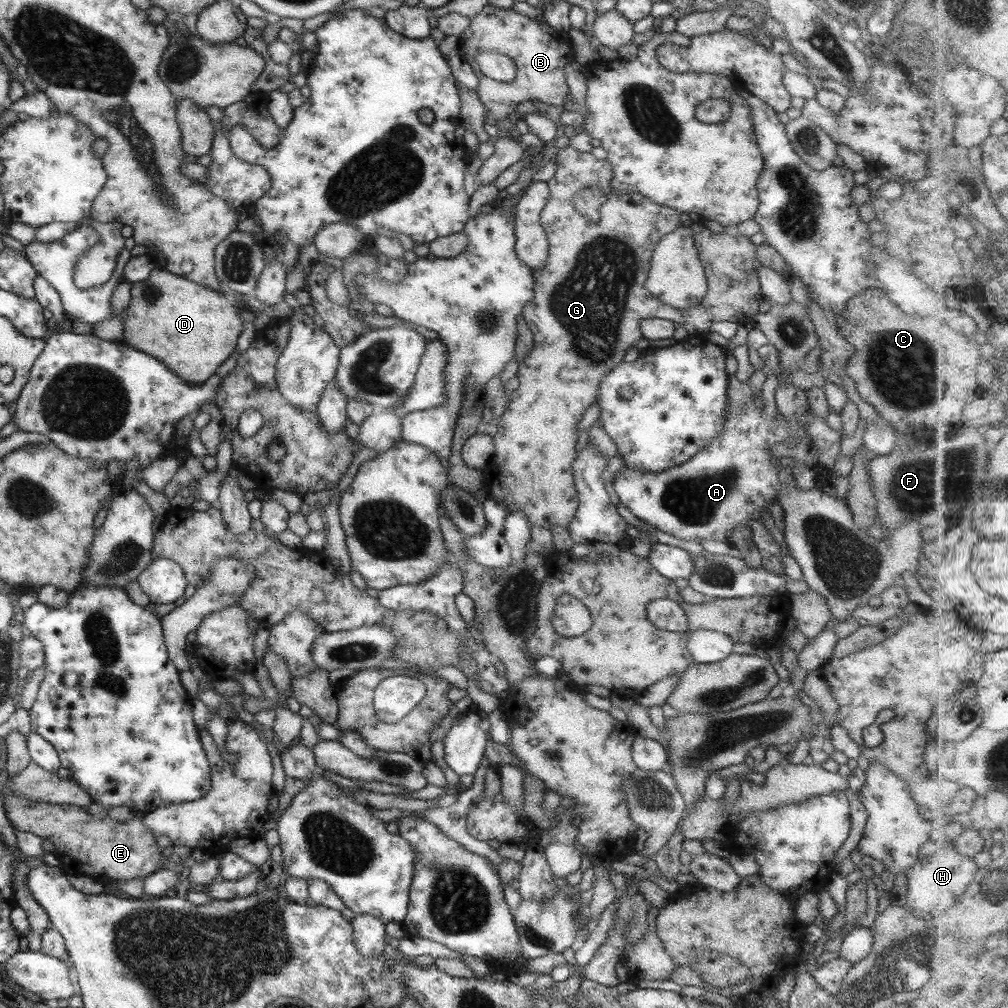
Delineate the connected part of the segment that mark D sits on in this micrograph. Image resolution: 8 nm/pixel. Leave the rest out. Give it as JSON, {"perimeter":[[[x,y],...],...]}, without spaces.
{"perimeter":[[[155,266],[145,280],[130,283],[130,301],[123,314],[121,340],[131,348],[156,358],[185,382],[196,385],[213,375],[215,368],[234,351],[244,327],[237,313],[238,306],[221,293]]]}

